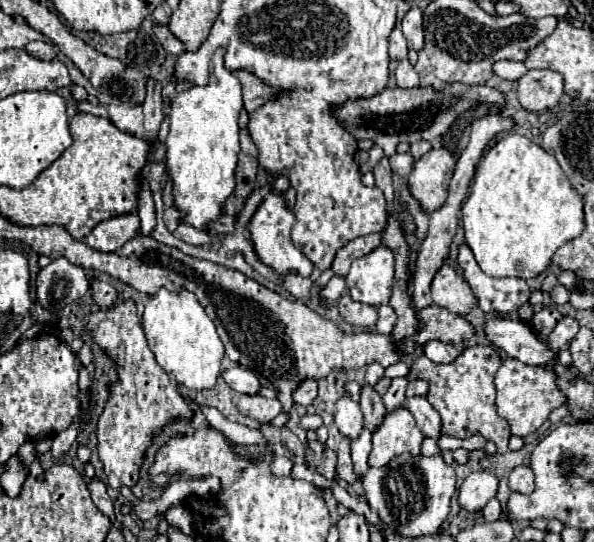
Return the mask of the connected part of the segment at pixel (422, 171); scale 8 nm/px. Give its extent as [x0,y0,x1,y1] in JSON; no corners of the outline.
[408,148,456,212]

